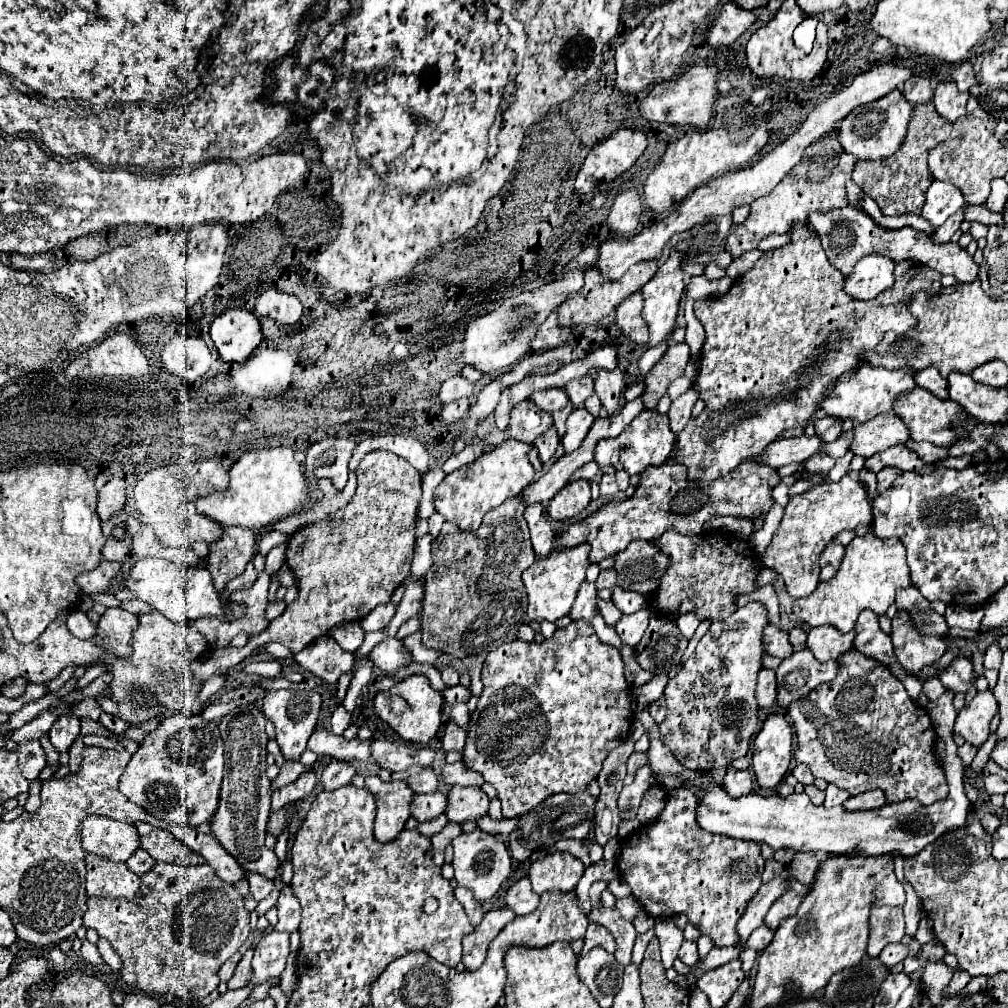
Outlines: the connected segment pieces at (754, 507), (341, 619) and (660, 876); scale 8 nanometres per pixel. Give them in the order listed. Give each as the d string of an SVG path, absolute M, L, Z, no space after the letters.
M756 459L744 461L730 475L714 479L712 483L688 483L684 475L686 473L680 465L646 469L632 497L612 499L598 511L590 513L586 519L570 525L564 533L556 537L556 549L570 549L574 545L588 543L590 563L600 563L602 559L626 549L628 543L634 539L658 539L664 529L674 529L682 535L700 533L704 523L712 515L738 515L750 517L754 521L760 515L766 515L774 505L772 489L780 481L774 469L758 465Z
M372 451L356 467L356 479L358 479L356 493L352 495L346 507L338 509L336 513L328 515L318 523L304 525L290 537L286 559L288 559L288 567L298 577L300 597L294 603L286 605L286 611L278 619L274 619L266 631L254 635L248 641L246 647L252 653L260 645L266 645L272 641L290 647L292 653L298 653L318 637L326 635L326 631L332 629L334 625L362 621L374 607L386 605L394 589L410 573L410 563L412 563L412 553L416 543L416 535L414 535L416 511L422 495L420 473L406 459L390 451Z
M688 789L670 793L658 821L644 823L624 841L618 871L648 915L674 917L684 913L716 947L738 945L738 917L762 885L760 845L702 831L694 821L696 805L698 801Z

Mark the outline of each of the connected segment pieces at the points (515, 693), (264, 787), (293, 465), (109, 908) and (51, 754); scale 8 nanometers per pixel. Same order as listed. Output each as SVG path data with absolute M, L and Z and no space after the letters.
M578 619L578 621L572 621L568 627L564 629L558 629L556 635L552 639L546 639L544 643L526 643L526 641L510 641L510 643L502 643L498 649L494 649L486 661L484 661L484 667L482 667L482 683L484 683L484 691L478 699L478 705L476 709L470 713L470 723L468 723L468 735L466 735L466 747L464 747L464 765L468 765L468 769L472 771L478 771L484 781L492 783L496 793L498 793L498 799L502 801L502 815L512 819L512 817L518 817L522 813L526 813L528 809L532 809L534 805L542 803L546 797L550 795L556 795L556 793L582 793L586 791L588 783L592 779L598 777L600 769L602 769L602 761L606 759L606 755L610 751L614 751L630 733L630 725L634 721L634 713L632 713L632 707L630 707L630 685L626 683L624 679L624 663L622 663L622 657L620 657L620 651L612 645L606 645L598 639L594 627L584 621L584 619Z
M246 705L238 715L230 715L220 723L220 733L226 749L226 777L220 789L218 809L210 819L210 833L238 861L244 871L258 871L274 879L278 857L264 845L264 829L270 815L270 785L266 777L266 731L264 715L256 705Z
M288 447L246 451L228 471L230 481L224 493L212 493L208 497L196 497L196 511L212 521L230 527L266 527L276 523L284 515L292 515L316 501L316 491L306 485L302 465L294 459L294 451Z
M156 863L148 873L140 875L140 879L142 885L132 901L122 897L90 897L88 909L82 915L84 925L96 929L100 937L112 943L122 959L120 973L128 987L160 995L172 993L184 1001L202 1001L218 987L220 965L248 939L250 911L244 905L244 897L234 889L234 885L222 881L208 863L196 867Z
M45 734L40 738L40 742L46 752L47 764L55 765L59 760L59 753L54 749L50 742L48 734Z

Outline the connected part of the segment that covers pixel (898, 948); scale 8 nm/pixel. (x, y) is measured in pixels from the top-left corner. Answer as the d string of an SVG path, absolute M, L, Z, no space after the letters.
M890 943L886 945L886 949L880 953L880 959L884 965L894 967L898 963L902 963L908 957L908 947L904 943Z

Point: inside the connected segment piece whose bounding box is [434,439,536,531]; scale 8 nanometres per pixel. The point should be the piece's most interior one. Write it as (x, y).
(466, 495)

